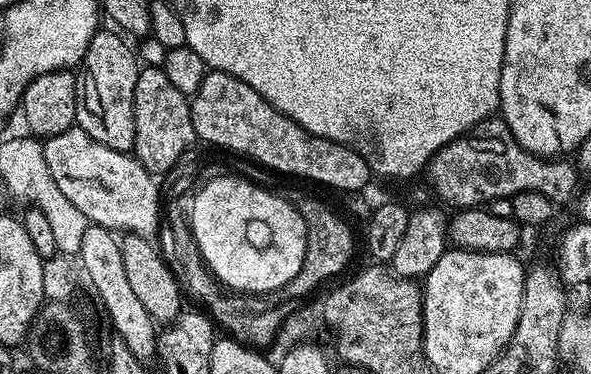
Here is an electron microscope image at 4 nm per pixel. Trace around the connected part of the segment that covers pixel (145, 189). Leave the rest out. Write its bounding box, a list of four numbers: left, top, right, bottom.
[43,127,161,238]

